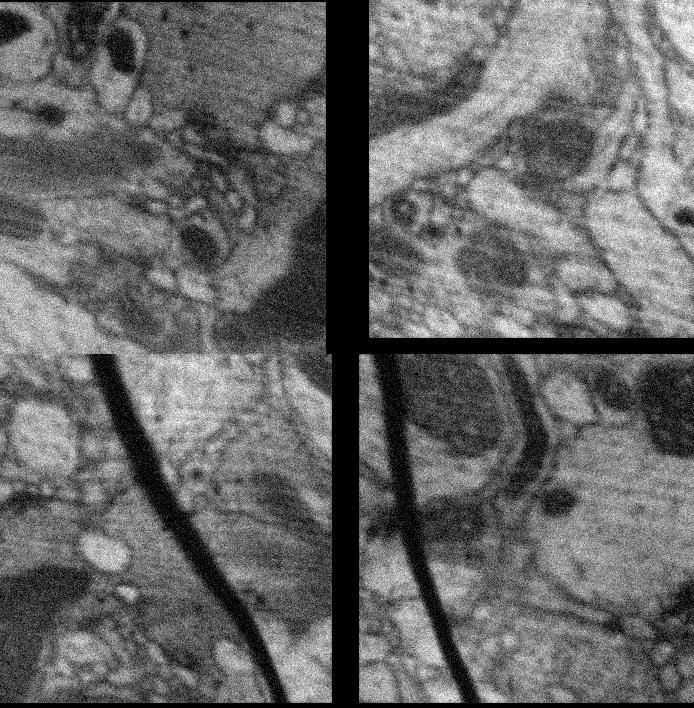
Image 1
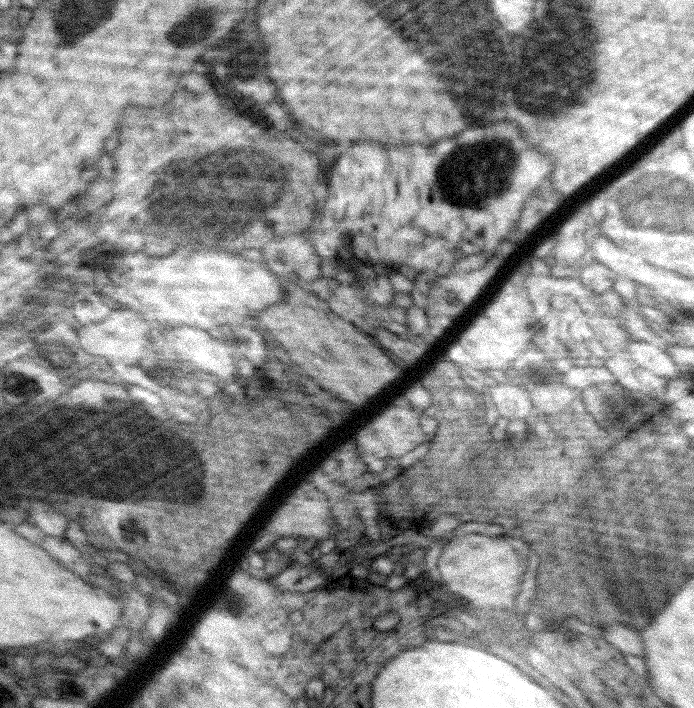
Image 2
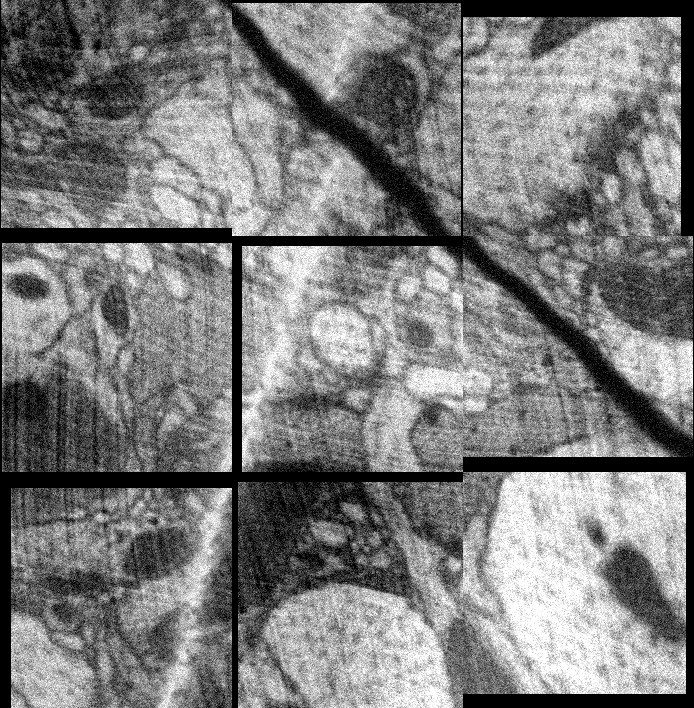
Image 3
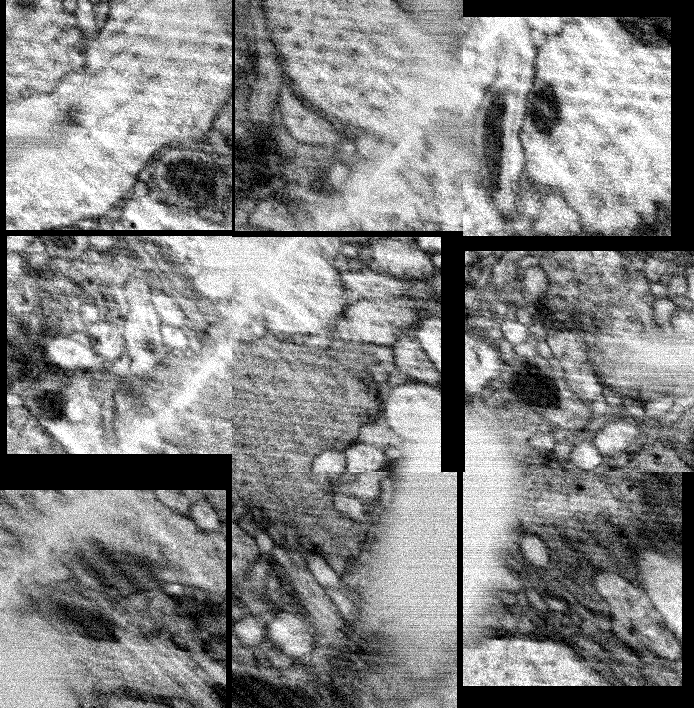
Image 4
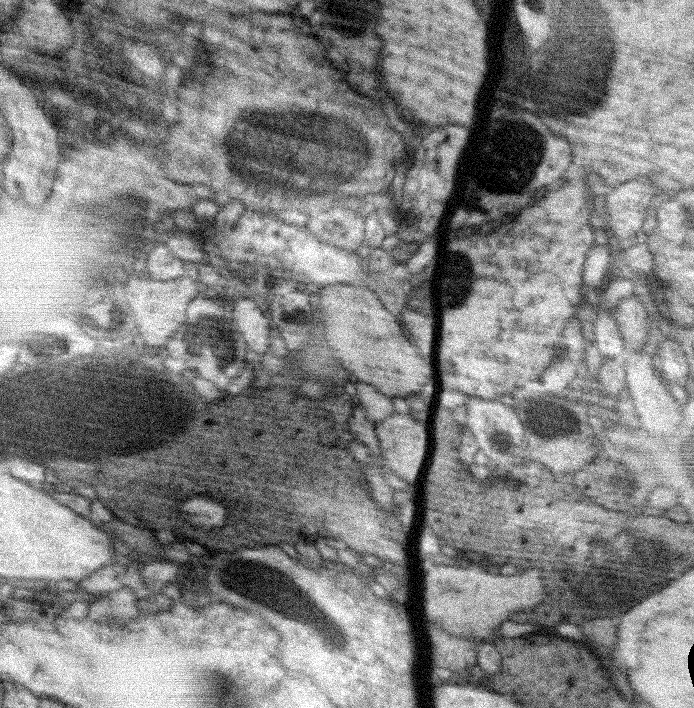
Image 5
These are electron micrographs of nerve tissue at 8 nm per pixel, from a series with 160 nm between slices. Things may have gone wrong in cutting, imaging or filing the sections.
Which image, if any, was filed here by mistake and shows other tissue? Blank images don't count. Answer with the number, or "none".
none

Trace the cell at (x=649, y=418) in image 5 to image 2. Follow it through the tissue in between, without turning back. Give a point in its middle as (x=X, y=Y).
(x=653, y=359)

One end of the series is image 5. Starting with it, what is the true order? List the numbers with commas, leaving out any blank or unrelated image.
5, 2, 4, 1, 3

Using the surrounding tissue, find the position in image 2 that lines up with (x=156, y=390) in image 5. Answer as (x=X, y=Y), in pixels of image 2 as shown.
(x=145, y=428)

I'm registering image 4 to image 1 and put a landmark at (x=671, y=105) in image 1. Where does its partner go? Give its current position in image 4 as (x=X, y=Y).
(x=291, y=143)

